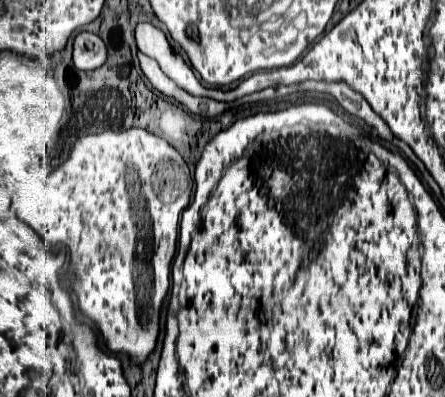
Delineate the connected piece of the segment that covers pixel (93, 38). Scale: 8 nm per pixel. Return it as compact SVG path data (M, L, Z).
M79 32L73 40L73 62L79 70L95 70L107 58L107 48L97 34Z

